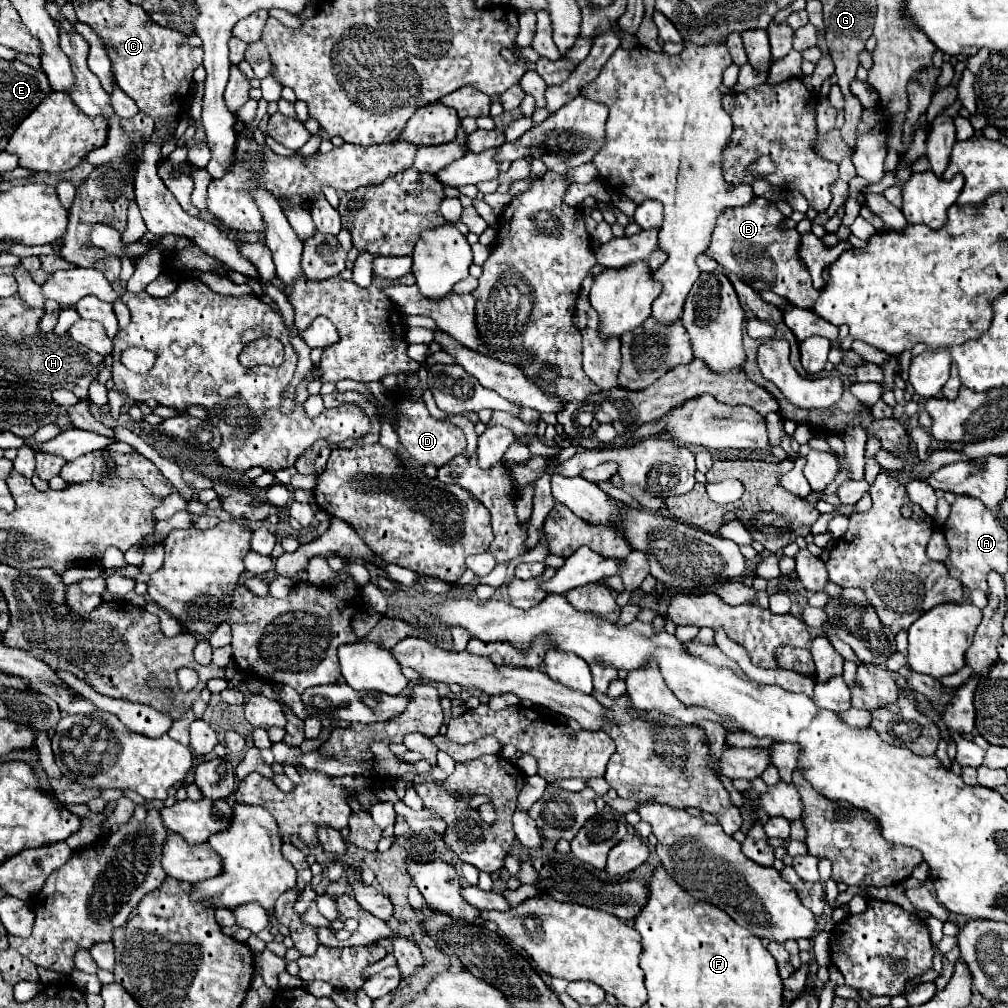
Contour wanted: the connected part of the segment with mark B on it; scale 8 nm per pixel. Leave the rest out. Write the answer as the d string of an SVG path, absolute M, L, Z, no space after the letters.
M755 197L745 207L735 207L723 211L717 219L717 227L713 231L713 241L705 255L715 259L721 267L735 273L741 281L745 281L753 289L769 289L791 303L803 309L809 309L809 299L817 299L817 291L811 285L809 273L805 265L797 259L797 239L799 233L795 229L781 231L779 221L783 215L777 211L775 203Z

